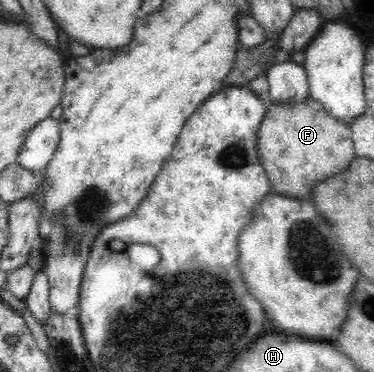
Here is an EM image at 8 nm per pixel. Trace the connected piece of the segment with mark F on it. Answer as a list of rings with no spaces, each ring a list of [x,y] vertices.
[[[311,97],[306,103],[292,105],[275,105],[266,111],[266,118],[259,126],[257,154],[259,162],[265,168],[267,178],[270,179],[271,192],[288,198],[309,199],[311,191],[318,183],[343,174],[356,159],[351,128],[331,118],[322,105],[316,103]]]

